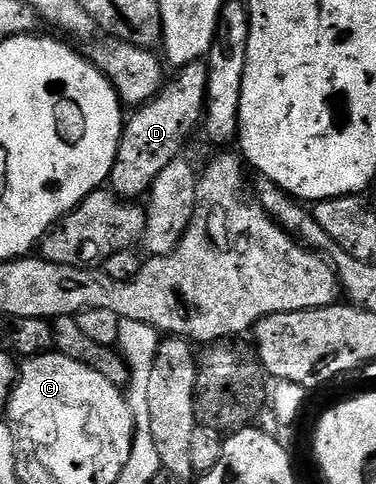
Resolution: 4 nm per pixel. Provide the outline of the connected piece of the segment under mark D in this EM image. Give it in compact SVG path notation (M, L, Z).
M198 60L189 65L179 66L175 73L176 78L173 81L171 78L151 101L139 106L133 112L136 114L133 117L131 114L124 122L124 138L120 141L110 178L111 192L123 200L135 202L137 199L143 198L151 189L154 179L158 177L162 167L168 167L172 161L181 156L180 148L183 147L184 140L195 129L197 132L198 126L201 124L204 115L204 100L208 94L207 64L203 60Z

